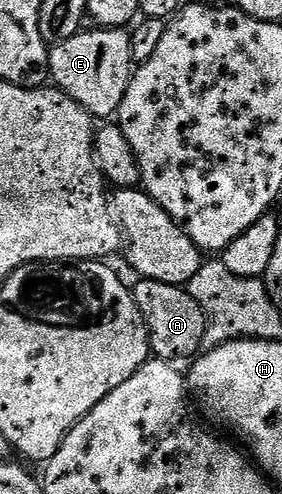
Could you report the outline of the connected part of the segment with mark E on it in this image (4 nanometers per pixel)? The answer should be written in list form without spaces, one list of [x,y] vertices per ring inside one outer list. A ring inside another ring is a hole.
[[[91,27],[49,49],[49,77],[54,88],[69,95],[95,119],[111,119],[118,114],[132,72],[131,34],[126,28]]]

